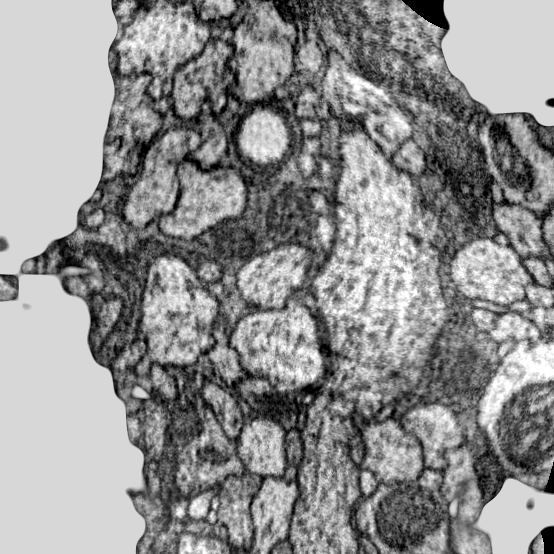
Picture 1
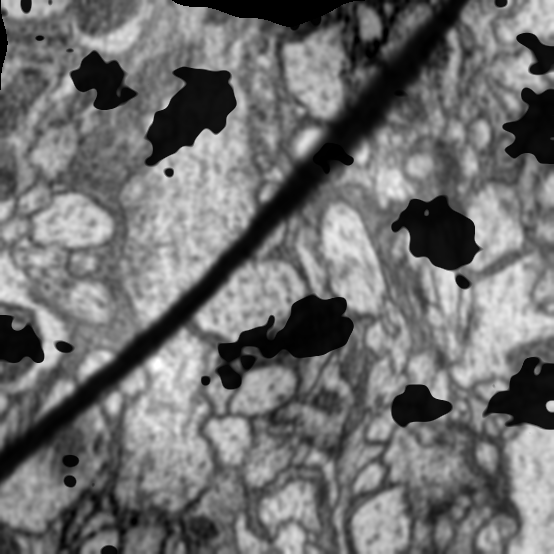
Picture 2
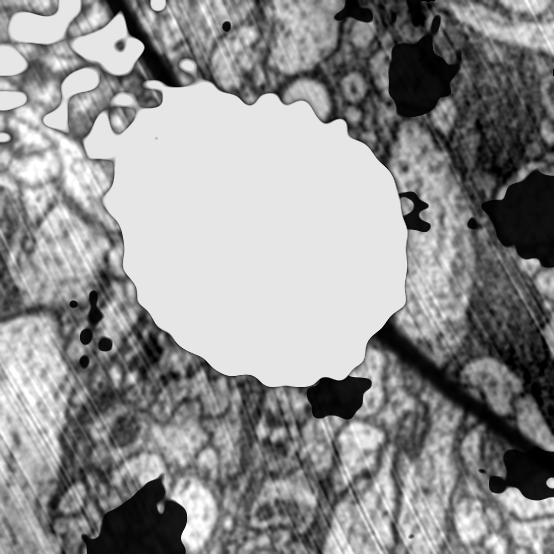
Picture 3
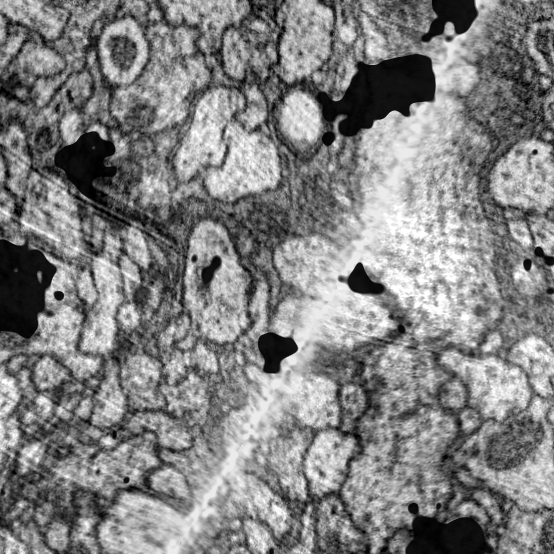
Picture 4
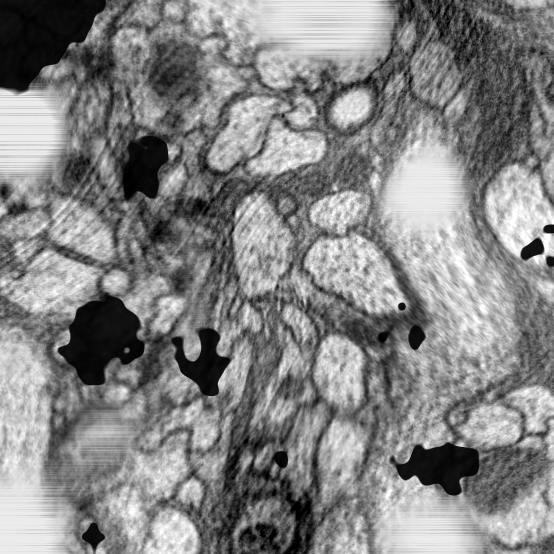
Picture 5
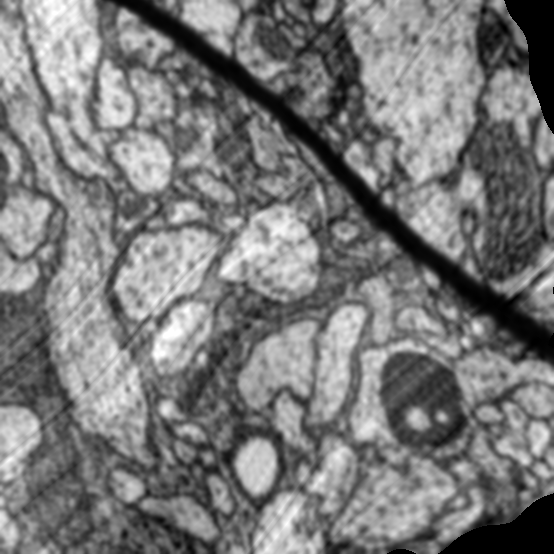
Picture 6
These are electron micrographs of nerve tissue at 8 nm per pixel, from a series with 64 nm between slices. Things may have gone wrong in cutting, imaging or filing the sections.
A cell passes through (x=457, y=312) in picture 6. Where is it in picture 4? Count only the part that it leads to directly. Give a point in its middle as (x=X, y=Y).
(x=72, y=129)

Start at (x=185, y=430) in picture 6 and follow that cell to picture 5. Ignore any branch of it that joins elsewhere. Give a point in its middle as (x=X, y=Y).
(x=378, y=132)

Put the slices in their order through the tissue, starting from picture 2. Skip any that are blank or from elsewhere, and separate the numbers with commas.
2, 4, 1, 5, 3, 6

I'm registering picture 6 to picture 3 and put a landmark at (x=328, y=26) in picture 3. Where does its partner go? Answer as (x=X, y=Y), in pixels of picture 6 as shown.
(x=264, y=550)

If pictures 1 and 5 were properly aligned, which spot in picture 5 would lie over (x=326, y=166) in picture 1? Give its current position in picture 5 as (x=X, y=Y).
(x=389, y=131)

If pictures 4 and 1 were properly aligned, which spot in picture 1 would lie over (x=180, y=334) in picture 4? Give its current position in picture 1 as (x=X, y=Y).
(x=135, y=361)

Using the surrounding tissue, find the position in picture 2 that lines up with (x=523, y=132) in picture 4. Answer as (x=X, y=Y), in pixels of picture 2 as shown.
(x=85, y=185)

